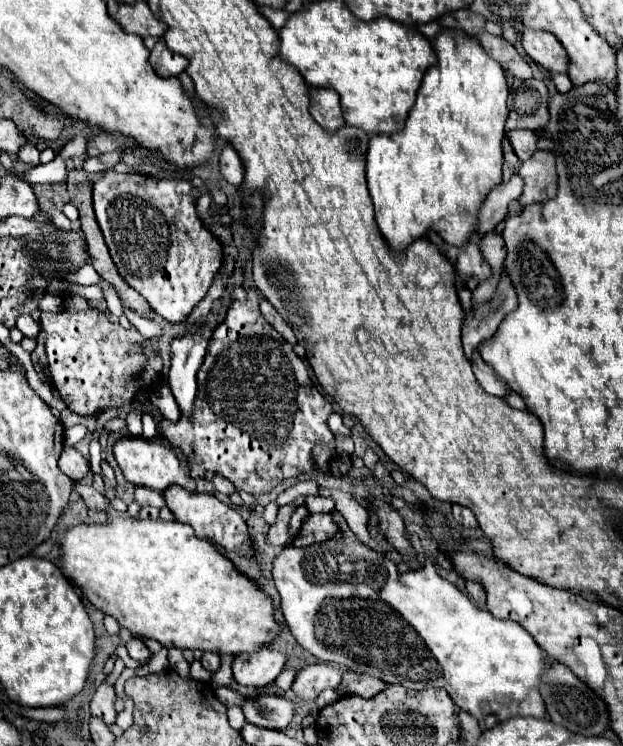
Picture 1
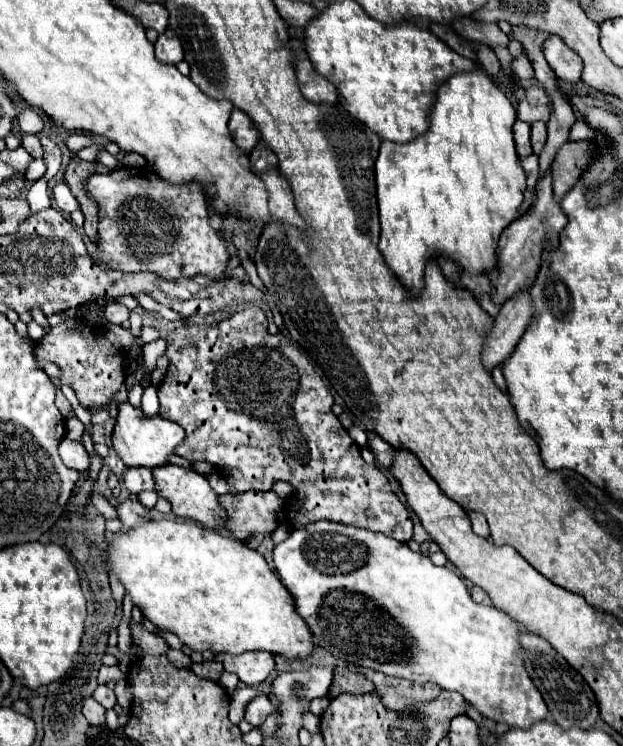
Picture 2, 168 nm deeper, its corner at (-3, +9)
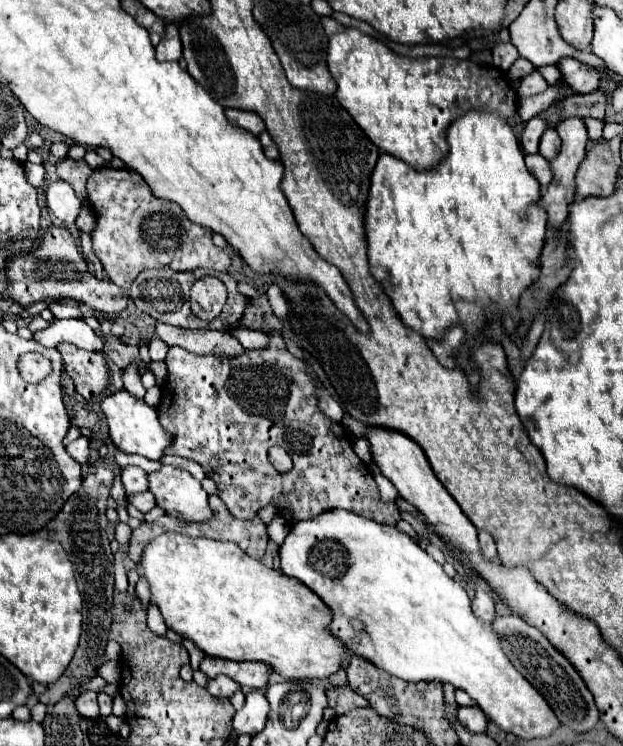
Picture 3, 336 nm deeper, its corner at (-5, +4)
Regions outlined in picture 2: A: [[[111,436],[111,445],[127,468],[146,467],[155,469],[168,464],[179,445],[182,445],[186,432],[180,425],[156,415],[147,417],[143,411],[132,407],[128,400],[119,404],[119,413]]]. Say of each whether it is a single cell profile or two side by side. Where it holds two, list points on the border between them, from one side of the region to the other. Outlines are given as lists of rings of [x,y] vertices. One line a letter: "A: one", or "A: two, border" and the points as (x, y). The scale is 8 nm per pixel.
A: one

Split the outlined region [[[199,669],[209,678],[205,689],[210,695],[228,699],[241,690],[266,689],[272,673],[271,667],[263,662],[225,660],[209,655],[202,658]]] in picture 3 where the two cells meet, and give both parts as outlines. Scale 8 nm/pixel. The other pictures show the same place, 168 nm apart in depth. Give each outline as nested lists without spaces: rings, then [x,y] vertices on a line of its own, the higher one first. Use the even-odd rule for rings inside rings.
[[[209,655],[202,658],[199,669],[209,679],[226,675],[238,683],[245,692],[252,691],[252,689],[266,689],[272,673],[271,667],[263,662],[225,660]]]
[[[226,675],[216,676],[216,678],[209,679],[205,689],[208,689],[211,696],[228,699],[232,698],[234,694],[242,690],[238,683]]]

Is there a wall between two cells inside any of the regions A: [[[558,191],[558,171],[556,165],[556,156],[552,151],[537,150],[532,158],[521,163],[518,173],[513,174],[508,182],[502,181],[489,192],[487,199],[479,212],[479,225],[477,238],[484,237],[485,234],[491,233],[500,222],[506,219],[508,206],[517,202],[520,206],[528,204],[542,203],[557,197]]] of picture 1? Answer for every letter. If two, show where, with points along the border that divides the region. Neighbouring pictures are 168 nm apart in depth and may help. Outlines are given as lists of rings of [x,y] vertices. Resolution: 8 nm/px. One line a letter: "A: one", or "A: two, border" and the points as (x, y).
A: two, border (518, 173), (523, 180), (523, 187), (517, 201)

